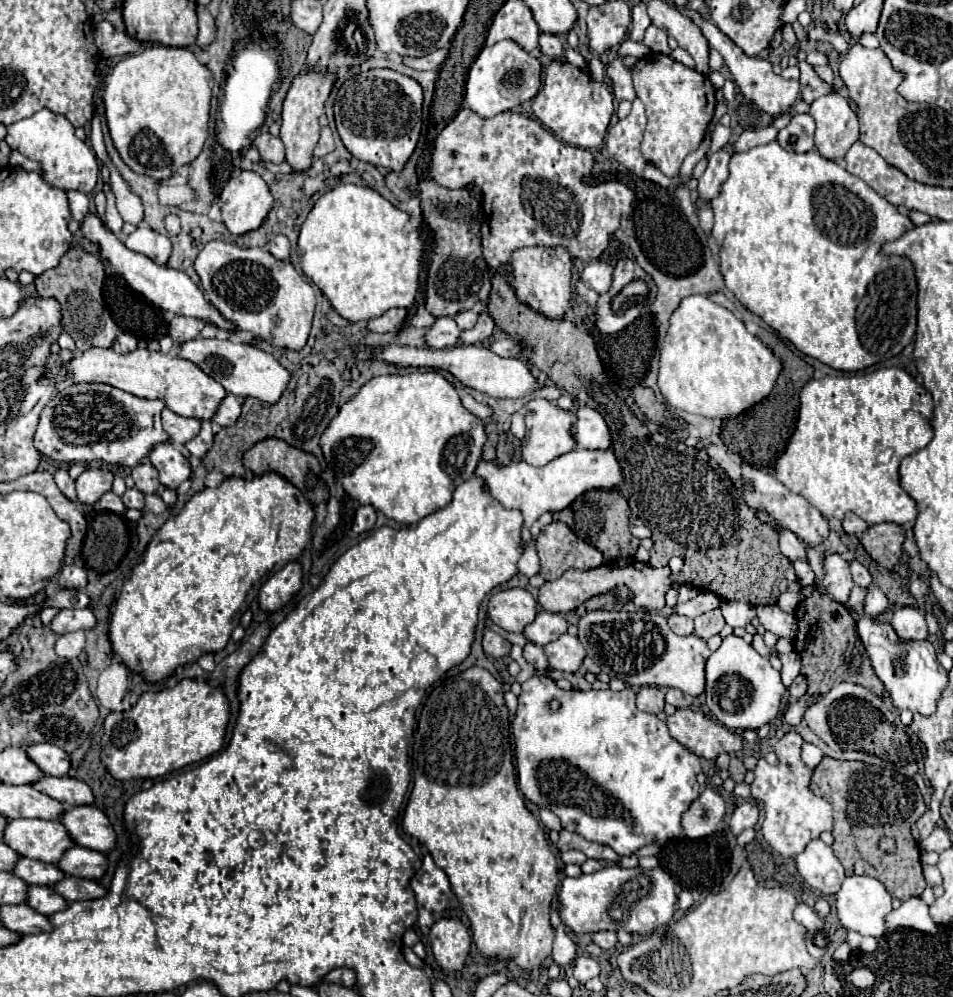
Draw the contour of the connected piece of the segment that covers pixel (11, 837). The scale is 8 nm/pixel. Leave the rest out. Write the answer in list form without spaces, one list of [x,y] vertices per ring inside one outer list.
[[[40,818],[10,820],[2,840],[20,856],[50,864],[56,864],[76,844],[62,822]]]

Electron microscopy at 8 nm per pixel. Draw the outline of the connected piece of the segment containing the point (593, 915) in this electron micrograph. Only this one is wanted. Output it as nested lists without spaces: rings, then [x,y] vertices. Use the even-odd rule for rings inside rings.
[[[618,864],[604,866],[594,874],[582,874],[578,878],[564,878],[558,890],[558,914],[560,920],[574,934],[594,934],[600,930],[628,930],[636,934],[650,934],[660,926],[666,926],[674,914],[676,884],[662,870],[622,868]]]

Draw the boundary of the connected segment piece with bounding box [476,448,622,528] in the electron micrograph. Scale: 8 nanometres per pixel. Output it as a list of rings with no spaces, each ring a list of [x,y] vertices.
[[[574,448],[552,462],[548,462],[542,468],[530,466],[524,460],[512,460],[508,464],[492,464],[492,462],[480,462],[476,468],[476,476],[484,478],[490,494],[504,506],[504,508],[516,508],[524,516],[524,526],[530,528],[544,512],[558,512],[568,508],[574,498],[584,494],[592,488],[618,488],[618,482],[622,480],[620,464],[612,450],[584,450]]]

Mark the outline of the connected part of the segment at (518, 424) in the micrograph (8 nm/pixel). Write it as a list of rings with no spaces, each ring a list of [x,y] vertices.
[[[514,412],[512,414],[512,428],[510,432],[516,436],[516,438],[522,438],[526,434],[526,426],[524,426],[524,414],[522,412]]]

